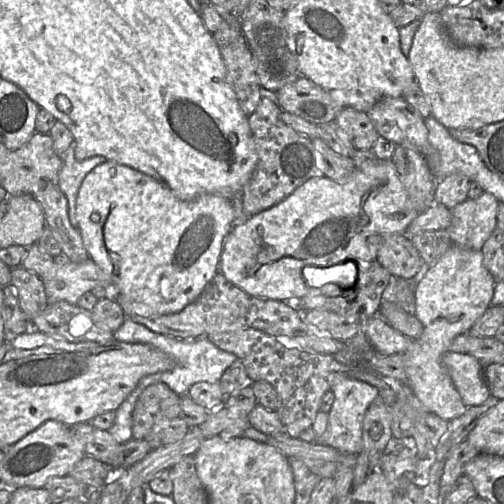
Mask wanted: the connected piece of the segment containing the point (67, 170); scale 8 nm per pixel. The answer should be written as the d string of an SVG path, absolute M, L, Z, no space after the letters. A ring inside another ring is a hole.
M73 141L61 155L62 168L57 185L67 198L70 222L78 229L76 220L76 200L81 183L93 168L107 160L102 156L94 156L83 161L78 161L75 157L75 150L76 142Z

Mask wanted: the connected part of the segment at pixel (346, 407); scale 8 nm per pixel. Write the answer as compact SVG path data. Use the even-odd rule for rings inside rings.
M337 374L330 390L334 393L334 401L328 413L328 425L324 434L317 438L315 443L358 455L363 449L363 418L370 404L379 396L379 391L373 385L346 374Z

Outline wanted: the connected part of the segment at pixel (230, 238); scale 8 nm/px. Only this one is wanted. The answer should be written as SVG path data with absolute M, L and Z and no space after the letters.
M391 160L356 169L346 181L336 181L325 176L313 177L280 203L231 228L222 247L219 273L250 295L296 302L312 289L317 289L312 287L315 272L309 266L349 266L342 269L343 273L357 265L376 261L377 251L368 238L384 233L403 234L419 214L412 206Z

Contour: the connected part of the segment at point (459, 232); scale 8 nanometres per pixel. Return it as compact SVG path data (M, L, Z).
M483 192L477 199L467 198L450 210L451 224L446 229L452 243L480 251L497 227L498 200Z

